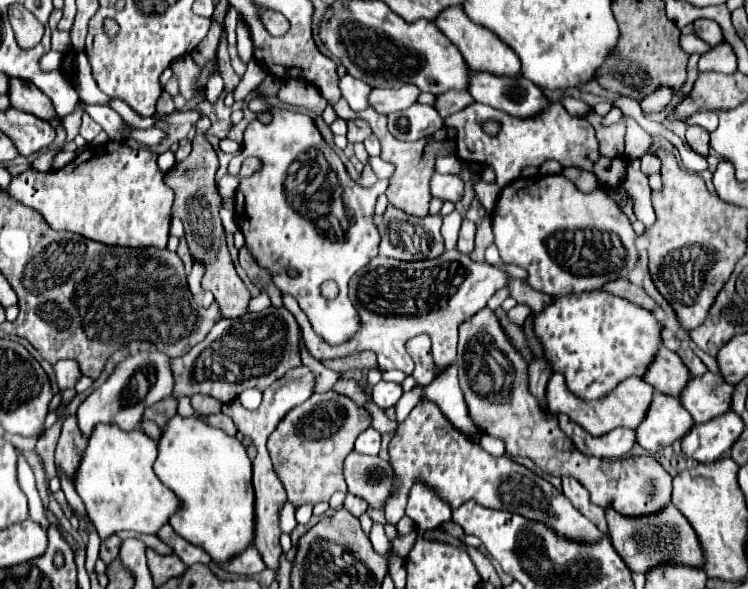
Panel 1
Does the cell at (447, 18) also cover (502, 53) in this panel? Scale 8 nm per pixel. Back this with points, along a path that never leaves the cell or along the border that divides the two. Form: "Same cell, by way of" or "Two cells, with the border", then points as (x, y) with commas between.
Same cell, by way of (475, 34)

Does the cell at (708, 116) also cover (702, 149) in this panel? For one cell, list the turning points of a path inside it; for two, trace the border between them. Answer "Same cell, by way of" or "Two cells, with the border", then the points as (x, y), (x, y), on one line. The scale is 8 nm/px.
Two cells, with the border (688, 128), (692, 126), (699, 126), (702, 130), (706, 131), (706, 134), (710, 134)

